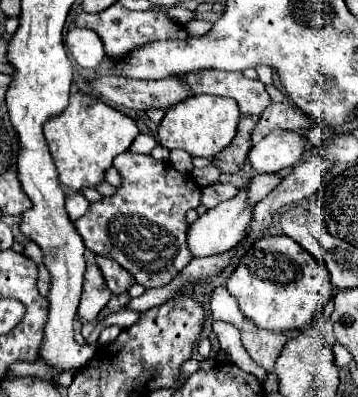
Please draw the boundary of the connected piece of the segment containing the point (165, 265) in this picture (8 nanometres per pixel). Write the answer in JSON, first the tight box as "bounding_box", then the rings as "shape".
{"bounding_box":[75,152,201,288],"shape":[[[123,152],[115,158],[113,166],[119,170],[123,184],[117,188],[115,196],[103,198],[103,202],[95,202],[83,218],[75,220],[75,228],[79,230],[85,246],[93,254],[107,256],[119,262],[125,270],[133,274],[137,284],[143,284],[145,288],[165,286],[191,260],[185,236],[187,232],[185,214],[189,208],[197,208],[201,204],[201,188],[197,186],[191,174],[181,174],[171,164],[159,162],[149,154]]]}

